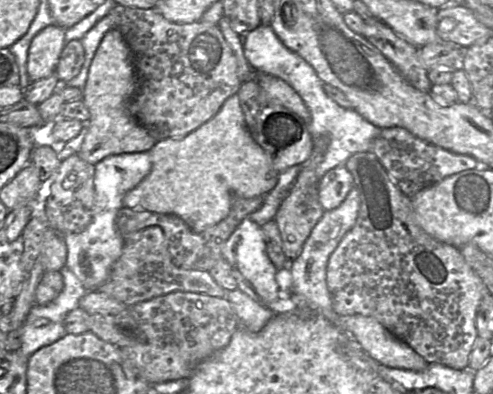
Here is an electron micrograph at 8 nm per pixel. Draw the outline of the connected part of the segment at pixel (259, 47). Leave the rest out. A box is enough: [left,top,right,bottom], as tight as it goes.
[242,24,383,179]

